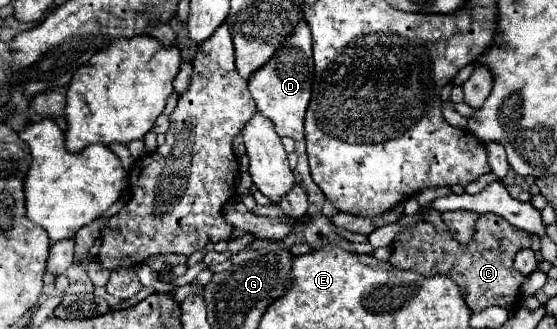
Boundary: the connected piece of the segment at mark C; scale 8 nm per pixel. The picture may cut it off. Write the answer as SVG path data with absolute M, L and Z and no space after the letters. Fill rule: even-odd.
M431 209L427 215L421 217L421 221L403 229L395 237L395 241L391 243L389 263L397 265L397 269L403 271L417 271L425 277L433 277L433 275L451 277L459 285L461 297L465 299L471 311L481 311L493 305L513 311L519 307L521 283L525 277L509 263L513 263L515 253L523 247L531 247L529 233L515 229L499 215L491 215L491 213L479 217L477 233L473 241L469 241L467 245L453 241L451 233L447 233L447 227L443 225L441 213Z

